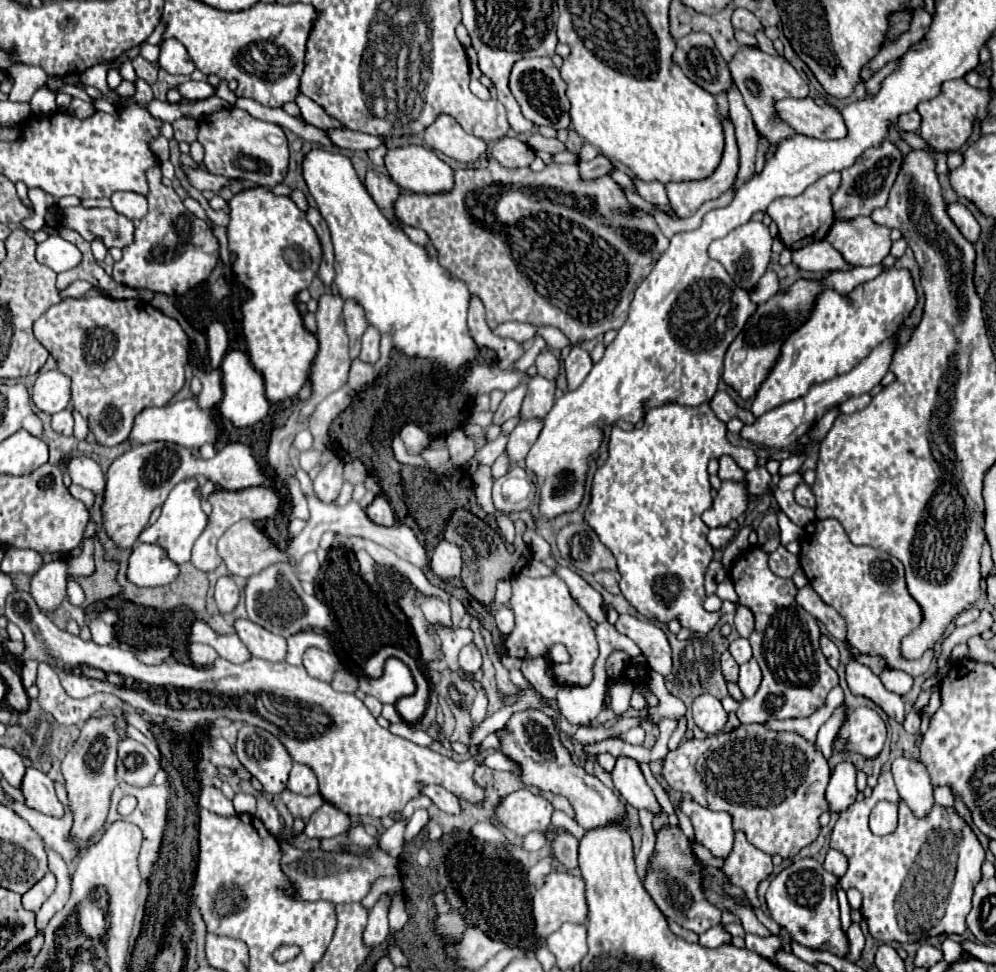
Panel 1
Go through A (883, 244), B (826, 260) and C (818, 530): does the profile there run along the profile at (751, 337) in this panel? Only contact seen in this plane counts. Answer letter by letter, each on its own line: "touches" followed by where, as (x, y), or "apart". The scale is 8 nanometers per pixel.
A: touches (868, 265)
B: touches (843, 270)
C: apart

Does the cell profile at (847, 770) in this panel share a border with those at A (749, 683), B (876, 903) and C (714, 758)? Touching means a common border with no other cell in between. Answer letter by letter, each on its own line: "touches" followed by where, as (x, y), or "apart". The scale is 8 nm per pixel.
A: apart
B: touches (847, 807)
C: touches (825, 791)

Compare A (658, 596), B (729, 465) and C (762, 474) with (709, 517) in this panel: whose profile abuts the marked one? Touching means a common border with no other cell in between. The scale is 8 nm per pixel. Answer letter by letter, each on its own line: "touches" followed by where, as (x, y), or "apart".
A: touches (703, 512)
B: touches (733, 480)
C: touches (745, 486)

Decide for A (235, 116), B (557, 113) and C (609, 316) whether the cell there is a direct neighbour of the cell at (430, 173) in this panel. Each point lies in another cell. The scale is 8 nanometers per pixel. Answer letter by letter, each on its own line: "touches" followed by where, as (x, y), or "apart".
A: apart
B: apart
C: touches (435, 192)

